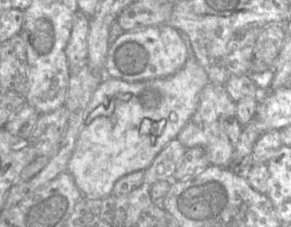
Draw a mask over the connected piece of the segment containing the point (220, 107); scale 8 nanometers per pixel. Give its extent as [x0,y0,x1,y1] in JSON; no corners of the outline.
[176,82,243,168]

